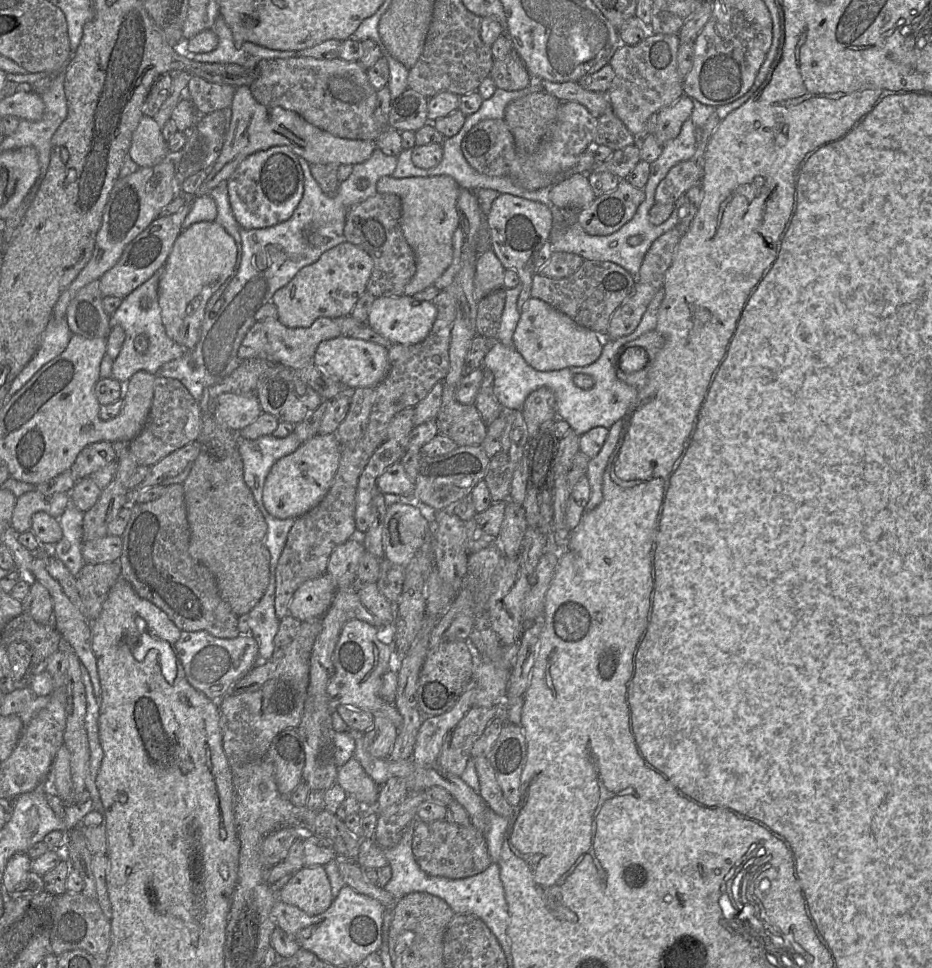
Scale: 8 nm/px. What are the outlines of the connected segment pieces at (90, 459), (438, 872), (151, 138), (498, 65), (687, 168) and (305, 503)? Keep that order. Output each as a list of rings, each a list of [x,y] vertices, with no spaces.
[[[97,442],[85,447],[72,464],[70,471],[78,481],[98,471],[111,462],[116,462],[116,452],[110,442]]]
[[[446,819],[425,822],[417,820],[412,839],[412,851],[419,867],[429,875],[450,879],[474,876],[492,863],[485,837],[474,825],[460,826]]]
[[[144,116],[132,135],[128,156],[139,167],[152,167],[170,156],[161,128],[152,117]]]
[[[513,48],[502,59],[493,61],[490,77],[496,88],[506,91],[521,90],[532,83],[525,64]]]
[[[691,159],[673,166],[655,191],[655,204],[675,203],[695,185],[701,184],[701,160]]]
[[[335,434],[313,436],[294,452],[280,458],[263,486],[263,503],[275,518],[297,518],[317,506],[331,488],[339,466],[340,448]]]

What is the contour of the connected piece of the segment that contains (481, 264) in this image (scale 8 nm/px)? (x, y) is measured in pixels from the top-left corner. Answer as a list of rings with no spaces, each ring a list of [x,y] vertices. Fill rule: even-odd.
[[[492,249],[478,255],[474,277],[474,298],[477,302],[498,289],[505,289],[505,270]]]

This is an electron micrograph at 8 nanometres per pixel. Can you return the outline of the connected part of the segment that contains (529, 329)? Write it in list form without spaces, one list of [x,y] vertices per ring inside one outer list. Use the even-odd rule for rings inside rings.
[[[532,297],[524,303],[513,334],[513,347],[528,365],[538,371],[587,366],[598,359],[603,344],[603,337],[594,331],[578,325],[548,303]]]

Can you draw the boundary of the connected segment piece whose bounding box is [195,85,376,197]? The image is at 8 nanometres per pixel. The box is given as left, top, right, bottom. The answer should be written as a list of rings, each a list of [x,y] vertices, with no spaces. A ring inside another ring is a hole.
[[[239,86],[235,88],[233,100],[229,107],[230,121],[225,136],[224,145],[220,156],[212,167],[208,170],[207,177],[197,190],[195,197],[209,195],[211,190],[218,186],[222,181],[228,181],[240,163],[249,155],[259,151],[267,150],[273,146],[287,146],[298,157],[307,160],[309,164],[336,164],[336,165],[355,165],[363,163],[370,158],[376,148],[376,142],[370,140],[352,140],[336,137],[320,128],[310,124],[296,112],[286,110],[281,107],[266,107],[260,104],[253,96],[249,86]]]

